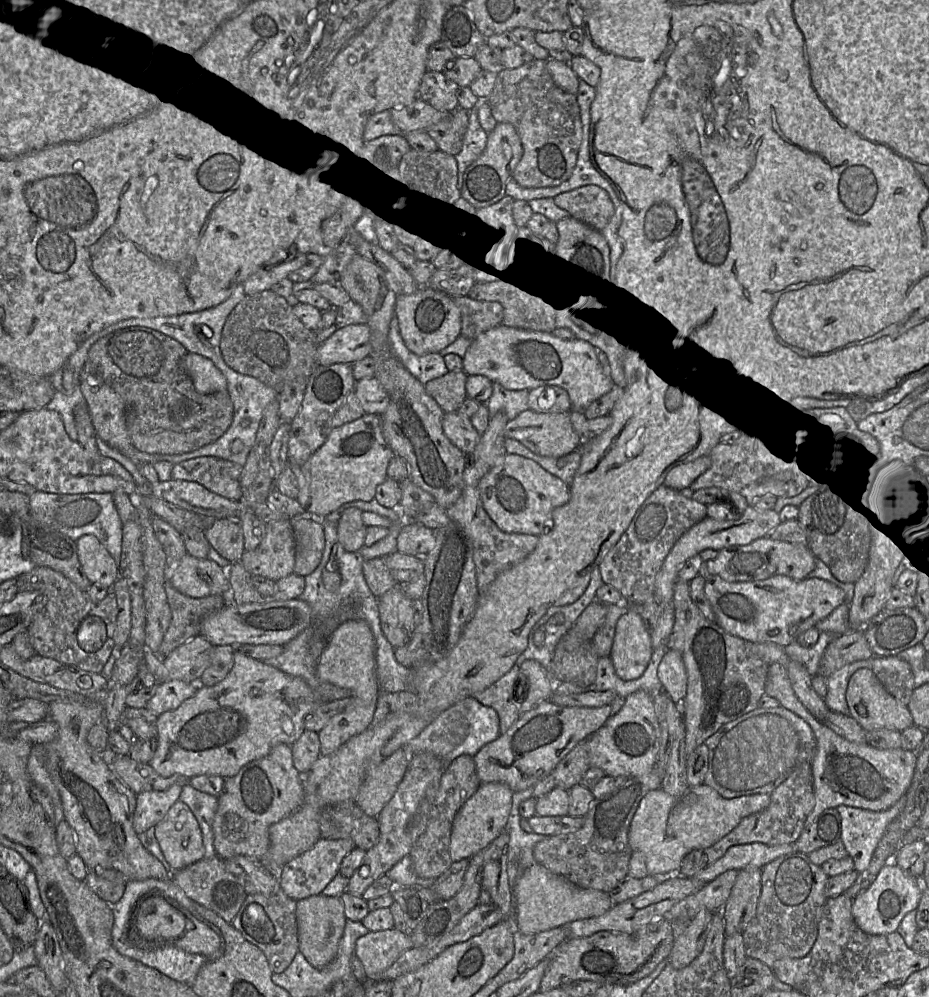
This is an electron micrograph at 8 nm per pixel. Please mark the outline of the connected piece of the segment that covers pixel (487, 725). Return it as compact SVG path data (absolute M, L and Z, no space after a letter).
M466 697L439 714L407 744L407 749L411 754L431 753L444 763L450 763L461 755L475 755L500 734L496 710L483 705L475 697Z

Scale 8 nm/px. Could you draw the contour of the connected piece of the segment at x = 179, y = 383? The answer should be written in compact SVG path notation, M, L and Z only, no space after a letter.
M143 326L125 327L117 330L103 338L96 341L88 352L88 357L84 365L83 373L81 374L81 381L84 378L91 380L94 383L103 383L111 387L122 399L125 406L126 426L131 443L134 447L148 454L168 454L177 455L195 451L203 446L215 442L230 427L233 421L233 403L228 393L228 390L216 392L214 394L200 394L198 393L192 383L191 378L182 368L182 359L187 354L187 350L175 339L153 329Z

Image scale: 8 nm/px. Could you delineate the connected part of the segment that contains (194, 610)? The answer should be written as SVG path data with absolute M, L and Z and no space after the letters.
M169 579L165 581L164 587L171 610L171 622L158 650L163 660L175 648L200 634L204 617L225 605L223 595L190 597L174 588Z

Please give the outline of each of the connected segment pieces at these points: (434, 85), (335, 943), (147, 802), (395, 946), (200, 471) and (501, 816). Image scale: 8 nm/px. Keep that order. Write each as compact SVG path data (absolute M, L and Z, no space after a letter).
M427 71L421 81L418 98L438 111L454 112L459 107L459 88L443 72Z
M322 893L297 901L296 919L298 926L299 951L315 968L324 968L330 964L338 953L347 917L343 901L338 896L327 896Z
M175 783L166 790L145 791L136 794L133 828L139 835L154 827L180 798L183 783Z
M395 928L369 931L357 939L354 955L363 964L367 979L381 980L382 974L412 947L410 933Z
M204 456L174 464L171 479L197 482L230 500L240 500L242 496L240 481L222 474L217 457Z
M489 782L479 786L454 818L450 841L450 855L453 862L470 859L488 847L505 830L512 809L513 795L514 792L504 783Z

